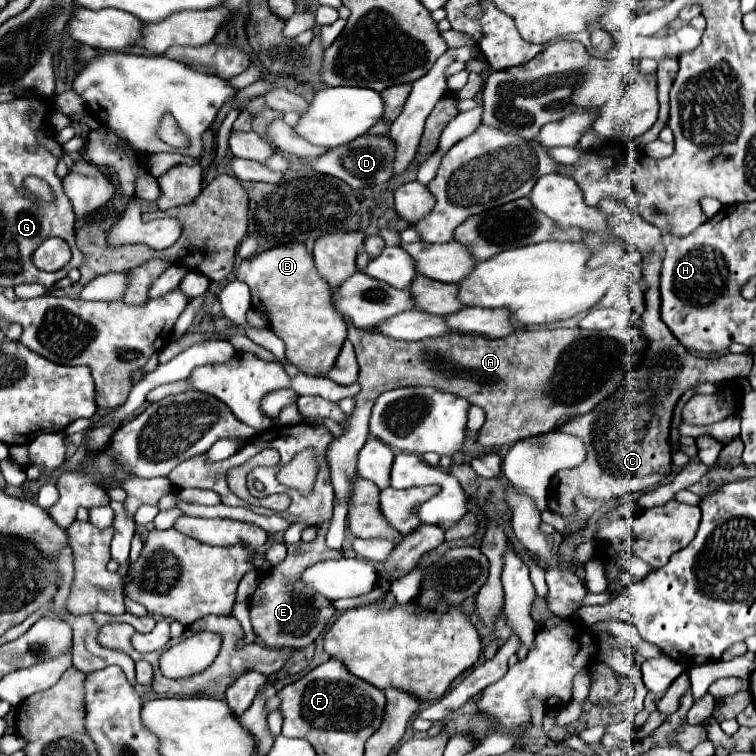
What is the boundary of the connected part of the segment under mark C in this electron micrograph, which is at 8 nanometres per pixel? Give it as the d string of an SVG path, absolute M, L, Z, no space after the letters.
M614 198L602 200L598 204L608 220L610 220L610 228L612 232L616 232L616 236L624 238L626 242L636 244L636 248L640 248L642 252L642 264L644 264L644 282L648 284L646 290L646 310L642 314L642 330L648 338L648 352L646 352L646 360L640 364L640 368L636 372L632 372L632 376L626 378L626 384L622 388L622 392L618 390L616 394L612 394L608 400L604 400L600 406L596 406L592 412L572 418L568 420L568 424L564 424L560 430L572 436L580 436L580 440L586 446L586 462L580 464L578 468L572 470L560 470L554 476L554 484L556 484L556 496L554 496L554 486L548 488L548 508L552 512L558 512L562 516L572 516L572 500L578 494L584 494L588 498L600 498L600 500L608 500L608 498L618 498L618 496L626 496L628 492L642 492L642 490L650 490L652 486L660 484L664 478L670 476L672 470L672 450L668 444L668 428L670 428L670 418L672 418L672 410L674 404L678 402L678 398L692 386L692 384L704 384L704 382L724 382L730 378L740 378L740 376L748 376L750 368L752 368L752 358L748 354L722 354L718 358L700 358L690 354L668 330L668 326L660 320L660 292L658 292L658 274L660 274L660 266L662 266L662 254L658 252L660 248L660 238L662 232L654 226L644 222L644 218L628 208L628 206L614 206Z

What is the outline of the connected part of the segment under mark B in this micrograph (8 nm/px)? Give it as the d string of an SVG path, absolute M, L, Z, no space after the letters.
M288 242L242 260L236 278L248 284L252 308L268 318L270 330L286 344L286 358L298 366L300 372L318 376L332 368L346 340L348 324L342 314L332 308L328 282L316 272L312 254L304 242Z

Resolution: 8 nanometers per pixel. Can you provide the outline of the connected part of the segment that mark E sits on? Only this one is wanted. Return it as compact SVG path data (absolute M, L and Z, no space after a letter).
M324 520L318 524L318 536L314 542L297 542L287 546L287 556L284 562L278 566L272 566L268 572L262 574L256 592L250 596L250 618L256 636L270 648L282 650L282 648L294 648L304 650L308 648L320 632L326 628L328 620L336 614L330 600L316 596L300 582L300 574L320 560L330 558L342 558L340 550L330 550L326 546L326 532L330 528L330 520Z

